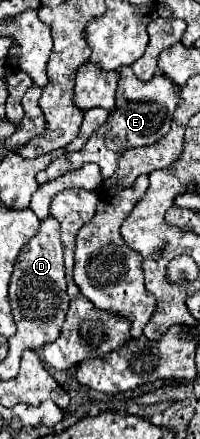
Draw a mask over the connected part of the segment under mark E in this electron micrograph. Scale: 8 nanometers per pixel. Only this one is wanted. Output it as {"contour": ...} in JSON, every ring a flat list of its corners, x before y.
{"contour":[[122,67,118,73,120,73,120,81,118,81,118,91,116,91,116,109,110,113,108,121,96,129,96,133,88,139,88,143,80,151,68,151,62,157,54,159,44,171,40,171,36,175,36,181,40,185,72,169,78,169,84,163,96,163,102,169,102,177,106,179,116,171,116,161,126,149,154,145,170,131,170,123,172,123,174,109,178,103,178,93,180,93,170,83,170,79,166,79,164,75,156,75,152,77,152,81,144,83,136,79,130,67]]}

